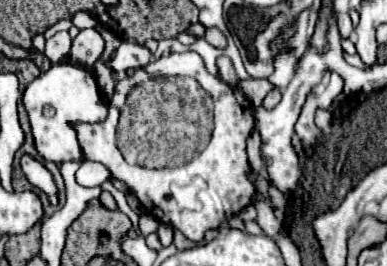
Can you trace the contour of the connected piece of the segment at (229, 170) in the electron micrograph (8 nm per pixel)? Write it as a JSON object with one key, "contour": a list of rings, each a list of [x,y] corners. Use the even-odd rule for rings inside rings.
{"contour":[[[192,51],[162,55],[156,63],[150,63],[148,67],[138,69],[136,75],[130,79],[130,87],[128,87],[128,79],[116,85],[116,93],[110,101],[110,115],[106,121],[94,123],[94,125],[82,123],[76,127],[84,157],[106,165],[114,179],[124,181],[134,191],[134,195],[138,197],[138,201],[142,203],[146,211],[150,211],[156,219],[182,231],[188,239],[198,243],[202,241],[208,229],[218,229],[226,217],[240,213],[254,201],[256,189],[254,189],[254,183],[250,181],[250,163],[246,157],[246,139],[250,137],[254,129],[254,107],[238,87],[232,89],[218,75],[208,73],[202,57]],[[144,73],[148,77],[160,77],[160,75],[194,77],[212,95],[212,101],[214,101],[212,139],[206,145],[206,149],[184,167],[166,169],[166,171],[148,171],[144,167],[128,165],[116,147],[116,127],[118,127],[120,109],[126,101],[126,95],[130,93],[130,87],[144,81]]]}

